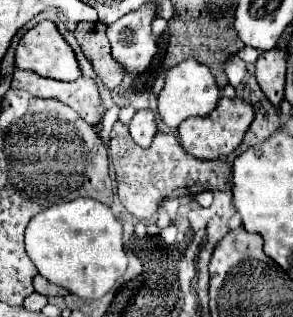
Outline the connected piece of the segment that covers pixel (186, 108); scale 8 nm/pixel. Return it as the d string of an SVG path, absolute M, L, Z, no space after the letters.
M185 59L179 65L165 71L165 85L163 91L159 93L159 115L165 125L175 129L179 127L181 121L189 117L207 115L217 105L217 101L219 101L219 89L215 85L213 75L203 63L195 59Z

